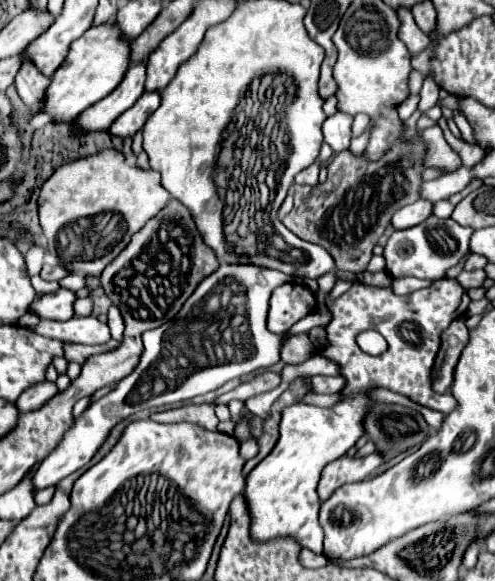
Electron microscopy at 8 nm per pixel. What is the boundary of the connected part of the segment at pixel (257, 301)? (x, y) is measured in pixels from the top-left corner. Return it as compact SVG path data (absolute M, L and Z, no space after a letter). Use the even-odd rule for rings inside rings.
M221 264L211 276L207 276L195 288L193 296L187 298L187 302L183 304L183 308L179 310L179 314L173 320L169 320L167 324L163 324L159 328L147 330L143 334L145 350L143 350L143 356L141 356L137 368L129 376L125 376L121 382L117 382L103 398L91 402L89 408L75 420L75 424L65 432L59 446L43 460L43 464L35 472L35 476L33 476L35 490L47 488L47 486L57 486L59 480L63 480L65 476L69 476L75 470L89 464L91 458L95 456L95 452L101 448L101 444L109 436L111 428L115 424L119 424L123 418L127 418L135 412L147 410L147 408L157 408L157 406L165 406L165 404L191 400L195 396L217 390L219 386L223 386L225 382L229 382L233 378L245 376L245 374L255 372L259 368L269 368L269 366L281 362L281 346L289 336L308 333L318 326L326 327L331 321L332 315L326 307L323 307L320 311L311 312L299 320L287 331L287 334L273 334L267 328L267 310L269 310L271 292L275 286L291 282L291 280L293 278L285 276L283 272L275 272L271 268L257 268L257 264ZM155 368L169 368L169 382Z

